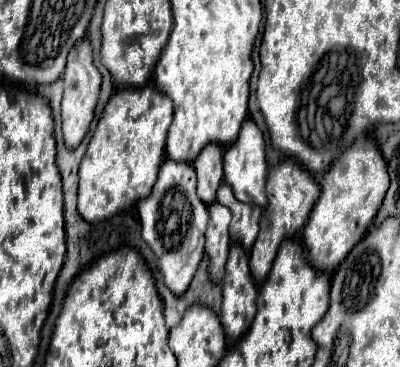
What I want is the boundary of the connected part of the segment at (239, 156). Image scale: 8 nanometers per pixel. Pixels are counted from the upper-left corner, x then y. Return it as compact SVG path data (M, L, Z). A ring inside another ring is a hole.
M246 120L240 128L240 134L236 138L236 142L232 142L230 146L224 148L224 180L232 186L234 196L240 202L246 204L258 204L258 206L266 206L266 174L268 174L268 164L264 158L264 138L262 138L262 130L256 126L254 120Z

